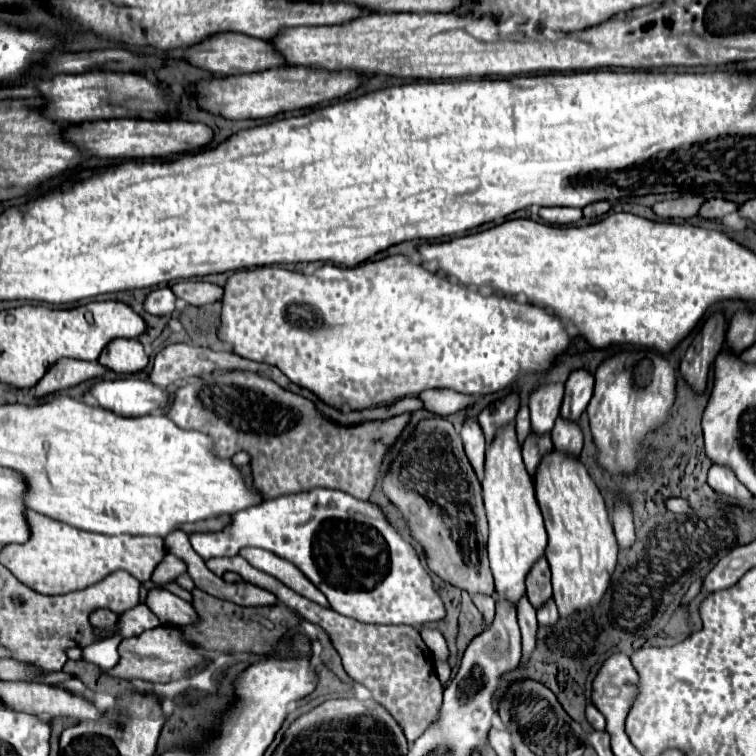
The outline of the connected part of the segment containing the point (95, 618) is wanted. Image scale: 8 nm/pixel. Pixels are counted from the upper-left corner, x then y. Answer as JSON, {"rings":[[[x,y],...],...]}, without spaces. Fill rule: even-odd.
{"rings":[[[95,610],[89,620],[91,620],[91,624],[93,624],[95,628],[99,628],[101,632],[111,634],[111,630],[115,628],[115,622],[117,622],[119,618],[117,618],[117,614],[111,612],[111,610]]]}

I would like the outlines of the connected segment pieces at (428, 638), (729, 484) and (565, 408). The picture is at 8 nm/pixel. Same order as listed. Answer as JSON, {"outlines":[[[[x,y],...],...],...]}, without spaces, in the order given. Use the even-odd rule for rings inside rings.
{"outlines":[[[[423,626],[421,628],[421,638],[425,640],[425,644],[429,646],[429,650],[437,656],[437,658],[447,658],[447,644],[443,634],[437,628],[431,626]]],[[[711,466],[707,482],[717,494],[731,498],[731,500],[737,500],[739,506],[747,506],[753,498],[751,492],[747,492],[747,488],[741,482],[737,482],[735,474],[731,474],[731,470],[727,470],[723,466]]],[[[585,370],[573,372],[565,384],[561,418],[569,420],[569,422],[579,422],[581,414],[587,410],[589,400],[593,396],[593,386],[595,386],[595,380],[589,372],[585,372]]]]}

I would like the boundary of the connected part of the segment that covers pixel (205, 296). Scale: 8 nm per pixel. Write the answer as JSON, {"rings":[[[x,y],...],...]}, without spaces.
{"rings":[[[193,280],[177,282],[175,286],[171,286],[171,290],[177,298],[181,298],[187,304],[193,304],[193,306],[211,304],[211,302],[215,302],[223,296],[223,288],[209,284],[209,282],[193,282]]]}

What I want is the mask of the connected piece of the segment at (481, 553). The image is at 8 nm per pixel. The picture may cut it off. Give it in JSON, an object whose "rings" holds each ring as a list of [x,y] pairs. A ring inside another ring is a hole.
{"rings":[[[431,418],[417,424],[415,434],[407,440],[403,452],[391,466],[391,472],[385,476],[383,490],[409,522],[413,536],[427,548],[429,568],[439,578],[457,588],[465,588],[471,596],[493,594],[493,578],[487,562],[487,518],[481,498],[481,484],[475,478],[475,472],[471,470],[471,464],[463,452],[461,438],[449,420]]]}

